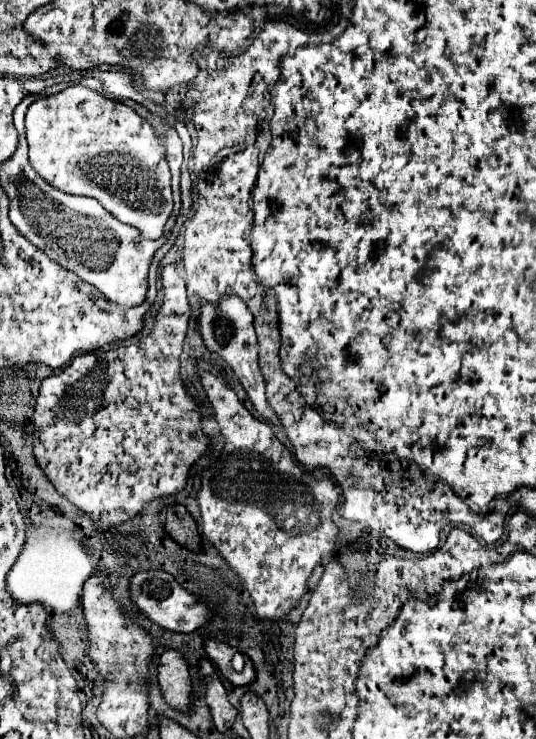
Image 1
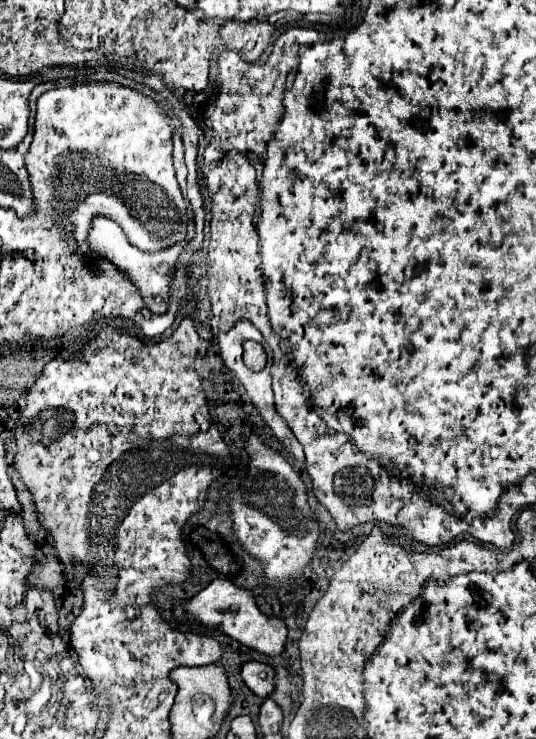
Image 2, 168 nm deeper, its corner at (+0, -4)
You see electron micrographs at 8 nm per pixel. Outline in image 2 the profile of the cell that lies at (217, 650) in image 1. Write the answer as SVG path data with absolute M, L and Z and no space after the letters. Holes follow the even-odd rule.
M258 661L244 663L242 677L250 687L250 691L262 699L274 691L274 669L266 663L258 663Z

